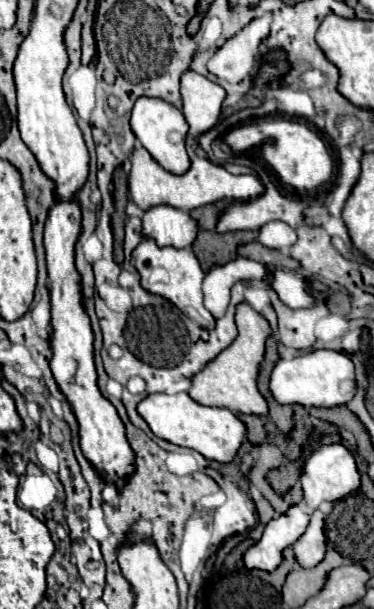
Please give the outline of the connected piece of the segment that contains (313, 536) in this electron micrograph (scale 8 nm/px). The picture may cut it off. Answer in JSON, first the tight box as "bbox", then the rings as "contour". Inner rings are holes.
{"bbox":[294,511,326,569],"contour":[[[314,511],[306,533],[294,543],[294,555],[296,561],[306,569],[316,567],[324,559],[326,535],[324,535],[324,515],[320,511]]]}

